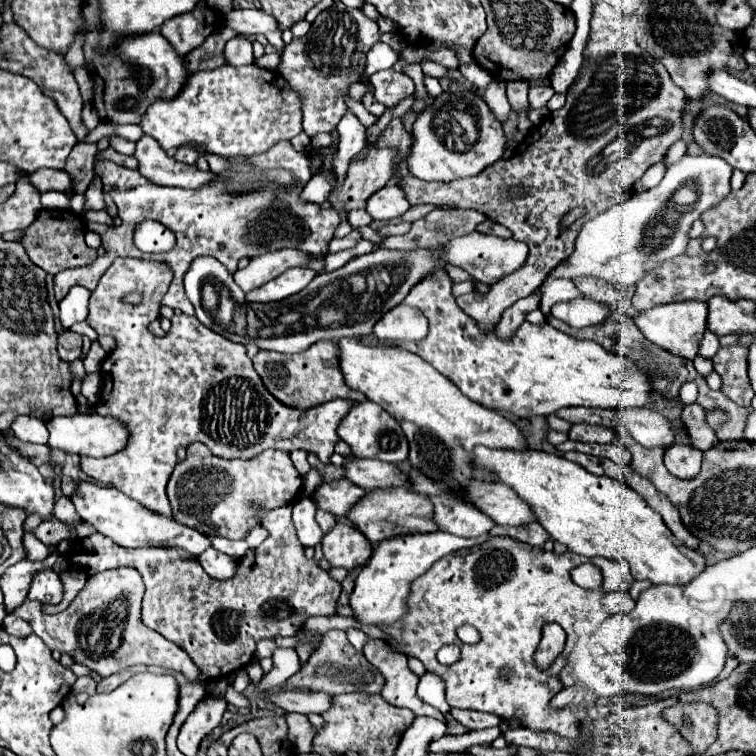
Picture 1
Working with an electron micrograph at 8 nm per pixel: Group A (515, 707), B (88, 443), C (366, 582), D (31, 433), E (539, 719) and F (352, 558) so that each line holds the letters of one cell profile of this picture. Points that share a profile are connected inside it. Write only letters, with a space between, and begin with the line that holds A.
A E
B
C
D
F

